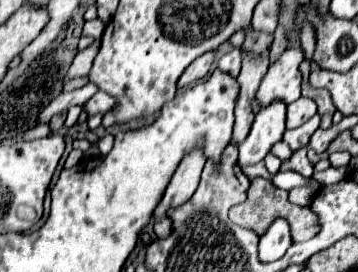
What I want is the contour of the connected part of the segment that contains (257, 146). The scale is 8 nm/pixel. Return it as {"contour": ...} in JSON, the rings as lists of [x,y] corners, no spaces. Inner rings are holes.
{"contour":[[[276,102],[266,110],[258,110],[250,134],[240,144],[238,164],[258,164],[270,152],[270,148],[282,140],[286,120],[286,104]]]}

